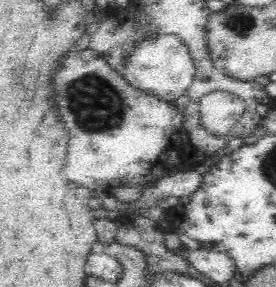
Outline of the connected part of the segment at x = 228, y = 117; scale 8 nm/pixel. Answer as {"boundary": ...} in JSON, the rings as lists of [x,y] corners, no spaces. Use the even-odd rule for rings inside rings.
{"boundary":[[[216,90],[200,100],[199,116],[208,133],[225,136],[240,121],[246,106],[235,95]]]}

